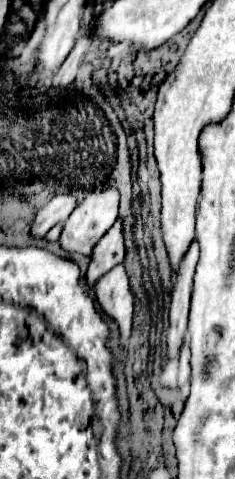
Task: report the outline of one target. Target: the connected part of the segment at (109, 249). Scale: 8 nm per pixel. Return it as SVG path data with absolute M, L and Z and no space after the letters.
M116 221L92 249L92 257L84 275L86 285L94 287L102 275L106 275L122 261L124 261L124 239L122 239L120 221Z

